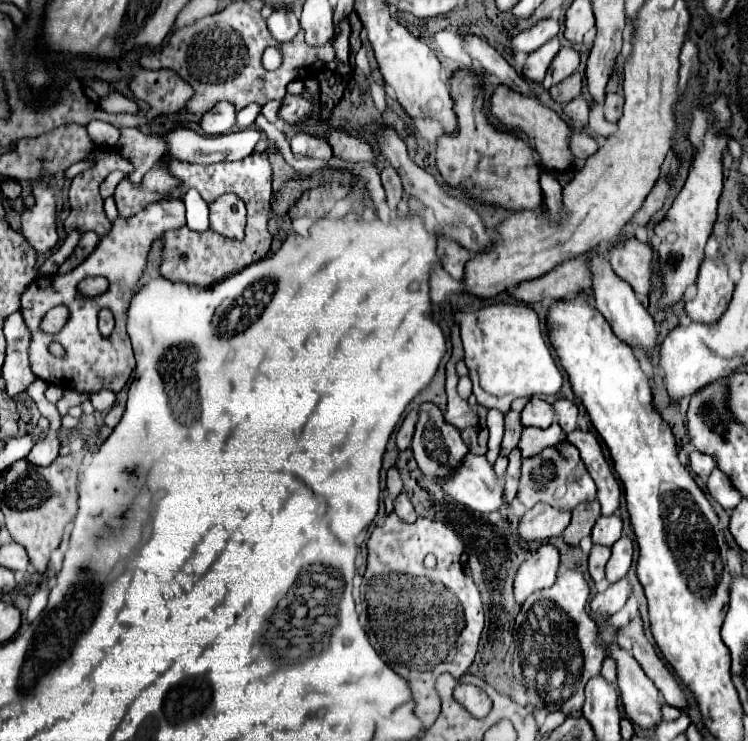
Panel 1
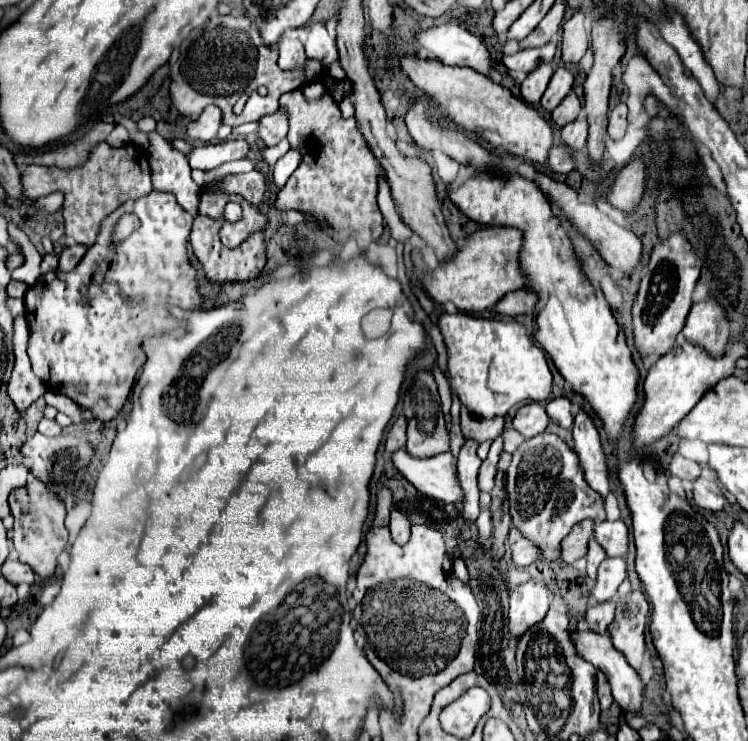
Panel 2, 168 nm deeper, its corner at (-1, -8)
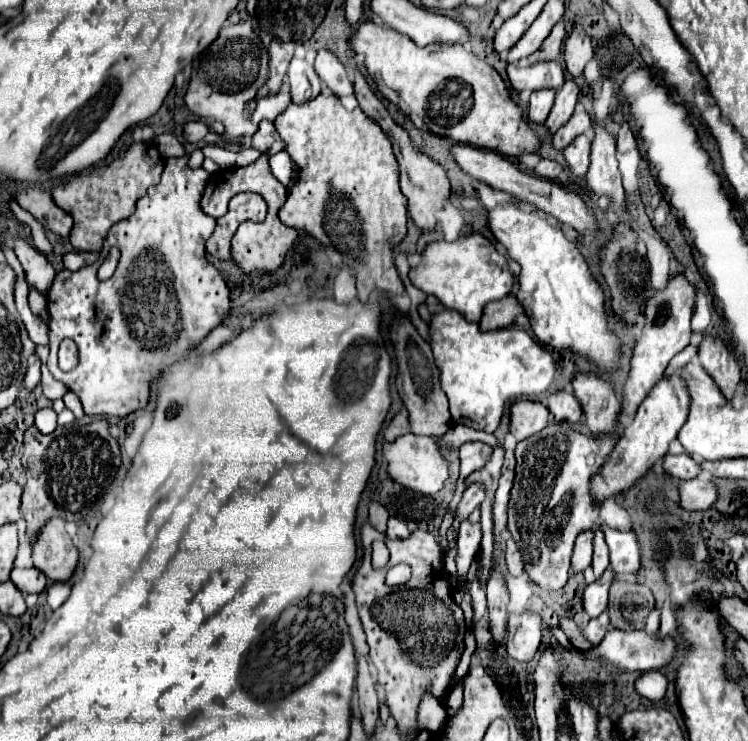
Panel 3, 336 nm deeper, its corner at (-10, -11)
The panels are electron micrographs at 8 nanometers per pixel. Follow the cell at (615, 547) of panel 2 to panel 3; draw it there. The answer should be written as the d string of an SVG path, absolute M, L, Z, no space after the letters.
M604 528L604 536L610 548L612 570L616 574L636 574L640 570L640 550L636 534Z

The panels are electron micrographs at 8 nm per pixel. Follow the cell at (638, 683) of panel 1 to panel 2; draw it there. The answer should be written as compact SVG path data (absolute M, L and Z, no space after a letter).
M579 631L579 633L573 633L573 641L577 645L577 651L585 657L585 661L593 663L599 671L605 673L611 689L613 689L613 699L615 703L623 709L623 711L629 711L629 713L637 713L641 711L643 707L643 691L645 691L645 683L641 681L641 677L637 675L637 671L625 661L625 655L613 647L611 639L605 637L605 635L599 635L599 633L593 633L593 631Z

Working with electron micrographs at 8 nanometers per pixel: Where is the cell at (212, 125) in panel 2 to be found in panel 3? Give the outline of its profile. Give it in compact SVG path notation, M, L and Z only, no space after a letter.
M196 120L196 122L186 122L186 126L184 126L184 140L186 142L200 142L204 136L208 134L208 126L204 124L204 122L200 122L200 120Z

